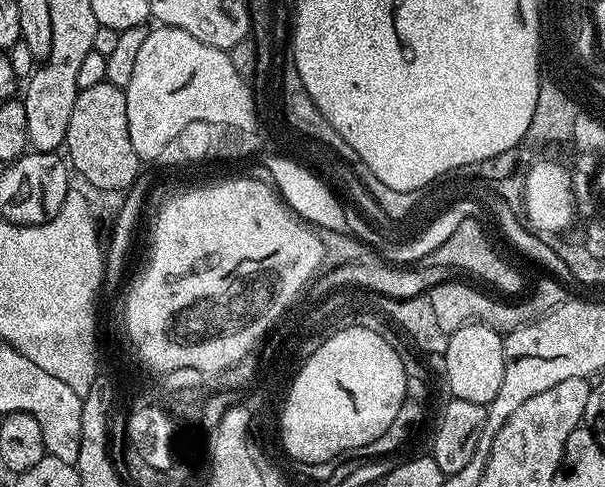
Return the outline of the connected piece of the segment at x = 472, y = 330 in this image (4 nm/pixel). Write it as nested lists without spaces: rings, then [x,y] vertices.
[[[467,323],[464,327],[458,327],[441,355],[443,371],[447,374],[447,387],[454,398],[486,405],[493,401],[493,397],[497,397],[497,389],[501,389],[501,377],[505,373],[503,341],[504,336],[500,332],[484,323]]]

